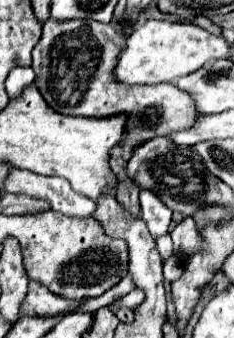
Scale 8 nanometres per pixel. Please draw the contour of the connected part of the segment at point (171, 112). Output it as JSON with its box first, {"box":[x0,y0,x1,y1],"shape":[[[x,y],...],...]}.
{"box":[33,19,199,217],"shape":[[[47,19],[43,25],[43,35],[33,49],[33,65],[41,65],[37,71],[35,85],[43,93],[43,99],[63,115],[81,115],[81,117],[109,117],[117,113],[127,115],[127,135],[125,141],[111,151],[111,167],[121,179],[121,191],[117,201],[125,211],[139,217],[139,191],[125,177],[125,165],[131,157],[135,145],[153,139],[157,135],[171,135],[179,129],[189,129],[191,121],[199,117],[191,105],[191,97],[179,87],[167,85],[145,85],[145,95],[129,95],[133,87],[119,85],[111,77],[111,67],[115,67],[115,57],[123,49],[123,37],[113,25],[105,25],[93,19],[73,19],[57,23]]]}

